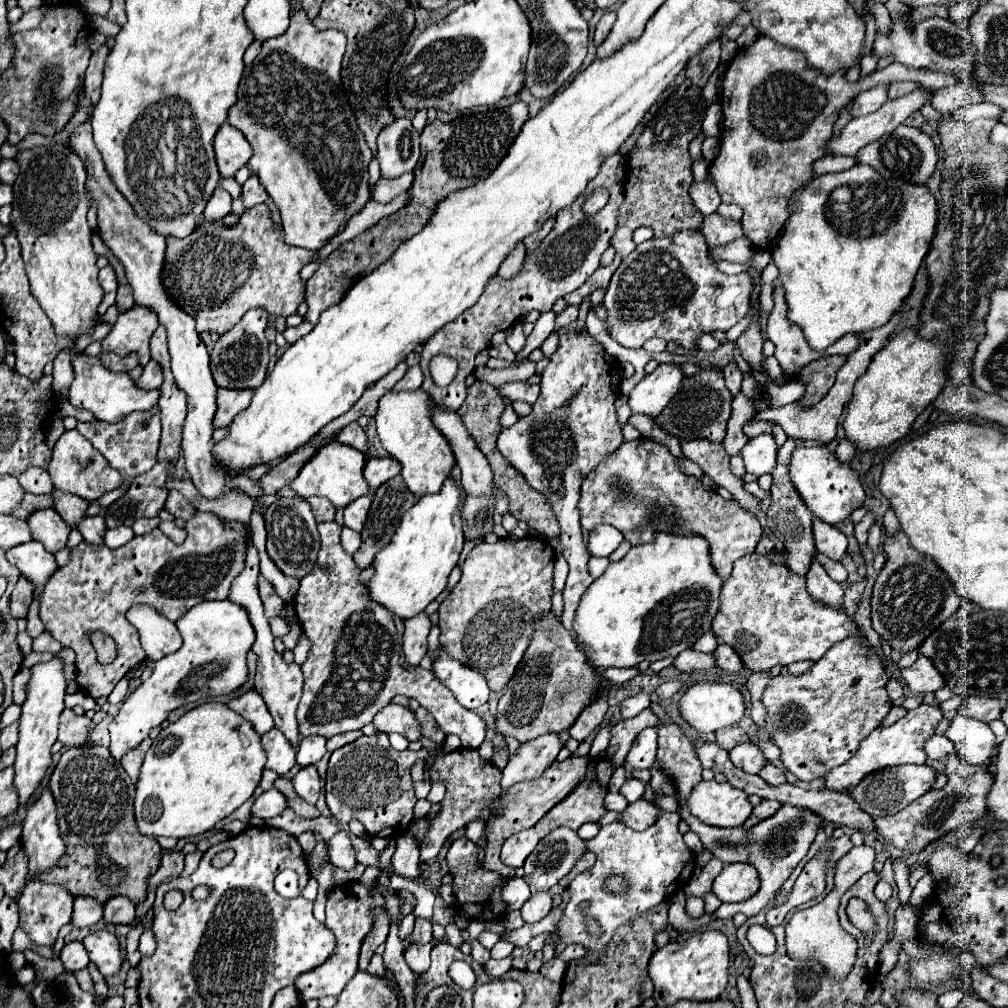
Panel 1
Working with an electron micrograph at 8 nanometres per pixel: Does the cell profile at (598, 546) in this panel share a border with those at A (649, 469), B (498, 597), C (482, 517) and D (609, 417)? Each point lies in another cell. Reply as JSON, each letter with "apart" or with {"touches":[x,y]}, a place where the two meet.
{"A":{"touches":[610,525]},"B":"apart","C":"apart","D":{"touches":[588,550]}}

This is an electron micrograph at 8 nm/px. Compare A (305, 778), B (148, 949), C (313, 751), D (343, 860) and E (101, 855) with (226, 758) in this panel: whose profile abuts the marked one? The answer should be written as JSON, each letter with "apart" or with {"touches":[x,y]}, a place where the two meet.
{"A":"apart","B":"apart","C":"apart","D":"apart","E":{"touches":[136,818]}}

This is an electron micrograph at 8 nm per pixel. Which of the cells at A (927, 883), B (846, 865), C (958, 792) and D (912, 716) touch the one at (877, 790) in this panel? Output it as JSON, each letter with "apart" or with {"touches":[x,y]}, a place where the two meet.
{"A":"apart","B":"apart","C":{"touches":[904,807]},"D":{"touches":[886,767]}}

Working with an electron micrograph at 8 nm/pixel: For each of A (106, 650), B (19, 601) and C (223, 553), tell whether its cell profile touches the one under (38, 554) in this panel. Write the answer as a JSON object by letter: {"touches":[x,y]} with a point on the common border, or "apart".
{"A":"apart","B":{"touches":[29,582]},"C":{"touches":[48,580]}}

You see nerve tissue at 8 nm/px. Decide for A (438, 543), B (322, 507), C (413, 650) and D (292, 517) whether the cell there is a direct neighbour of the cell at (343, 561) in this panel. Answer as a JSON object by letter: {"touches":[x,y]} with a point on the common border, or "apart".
{"A":{"touches":[381,604]},"B":{"touches":[326,521]},"C":{"touches":[404,660]},"D":{"touches":[317,553]}}

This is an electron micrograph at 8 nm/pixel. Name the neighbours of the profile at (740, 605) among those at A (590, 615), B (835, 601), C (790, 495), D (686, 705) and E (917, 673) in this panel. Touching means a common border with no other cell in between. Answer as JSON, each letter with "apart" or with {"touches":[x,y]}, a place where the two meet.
{"A":{"touches":[718,606]},"B":{"touches":[818,602]},"C":{"touches":[794,573]},"D":"apart","E":"apart"}

